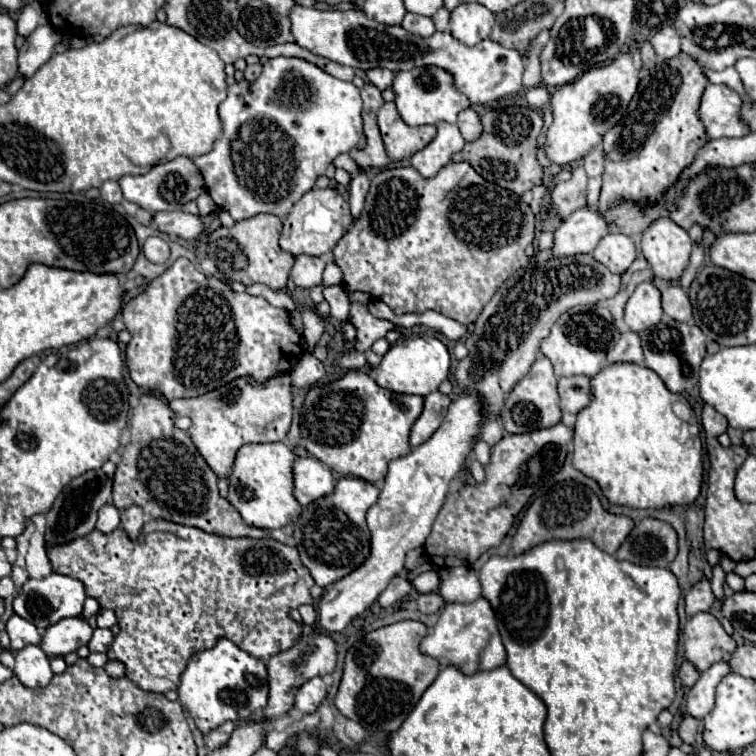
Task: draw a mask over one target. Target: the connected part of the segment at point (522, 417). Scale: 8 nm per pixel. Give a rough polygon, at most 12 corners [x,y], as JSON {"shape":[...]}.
{"shape":[[540,355],[502,407],[508,433],[560,423],[556,375]]}

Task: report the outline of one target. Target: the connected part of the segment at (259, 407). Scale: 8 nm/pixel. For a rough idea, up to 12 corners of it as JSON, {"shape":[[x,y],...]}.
{"shape":[[290,375],[236,379],[168,407],[192,419],[210,469],[232,475],[248,443],[282,441]]}

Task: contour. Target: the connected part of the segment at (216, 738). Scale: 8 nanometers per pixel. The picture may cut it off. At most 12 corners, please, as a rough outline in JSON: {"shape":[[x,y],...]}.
{"shape":[[236,723],[220,725],[204,739],[210,749],[218,749],[228,743]]}

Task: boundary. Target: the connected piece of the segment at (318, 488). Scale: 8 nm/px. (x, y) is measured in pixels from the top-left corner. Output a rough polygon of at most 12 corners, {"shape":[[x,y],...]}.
{"shape":[[316,457],[296,459],[294,495],[310,505],[334,493],[334,475]]}

